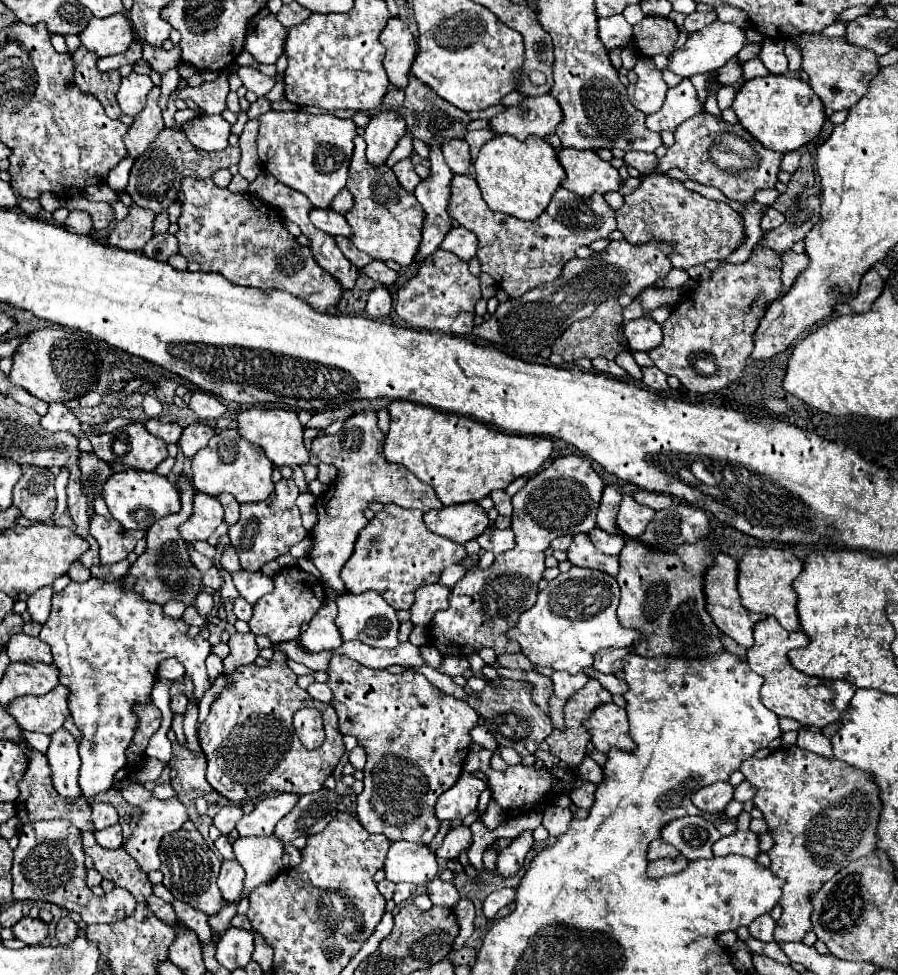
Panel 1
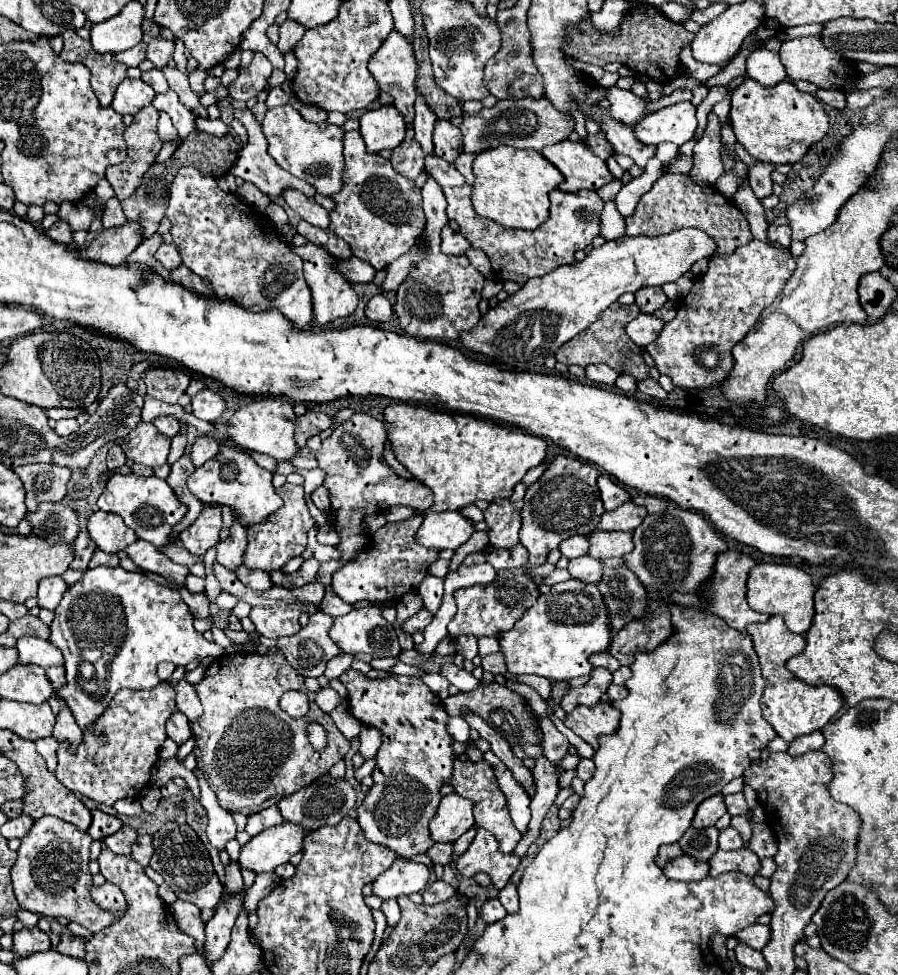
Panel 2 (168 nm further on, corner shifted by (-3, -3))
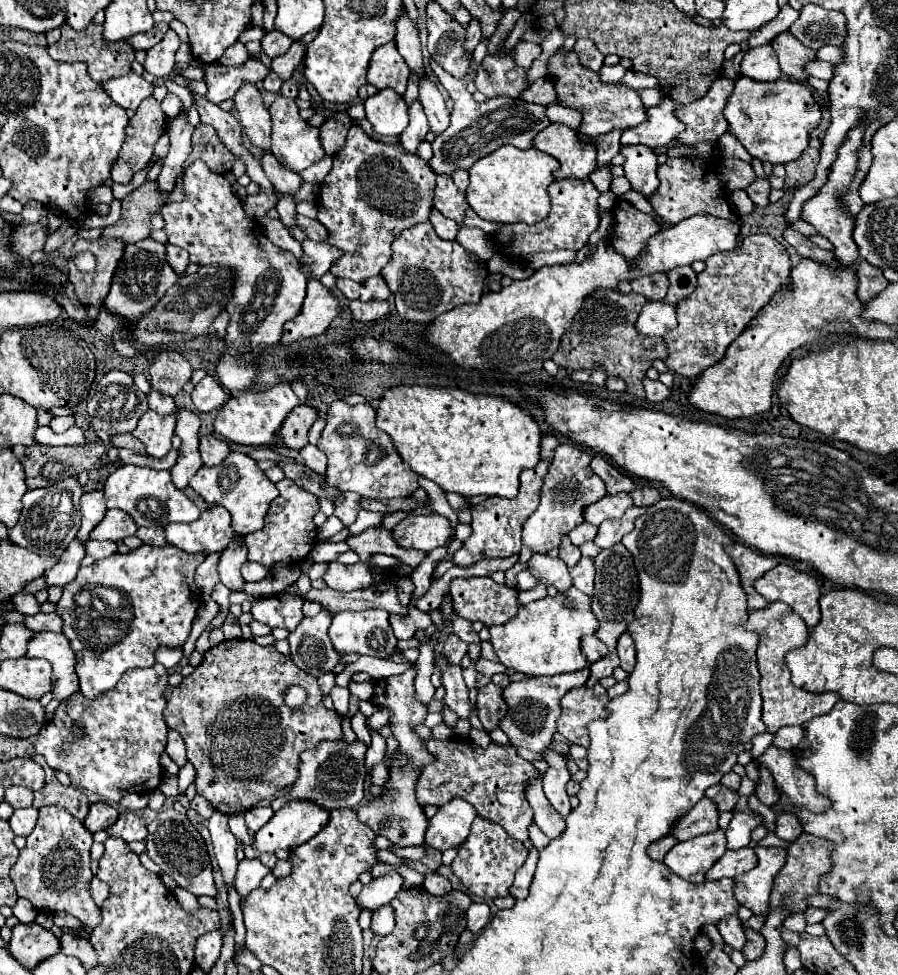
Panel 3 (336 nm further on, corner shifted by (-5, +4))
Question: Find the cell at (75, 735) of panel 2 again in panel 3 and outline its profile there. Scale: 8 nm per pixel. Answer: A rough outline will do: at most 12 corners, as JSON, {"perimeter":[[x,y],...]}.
{"perimeter":[[36,632],[28,658],[46,658],[52,694],[64,704],[80,688],[76,660],[62,634]]}

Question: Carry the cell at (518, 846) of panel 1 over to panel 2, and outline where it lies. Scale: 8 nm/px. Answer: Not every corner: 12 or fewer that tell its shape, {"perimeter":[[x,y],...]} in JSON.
{"perimeter":[[544,757],[534,759],[536,795],[530,803],[532,821],[514,853],[540,835],[540,823],[558,795],[558,773]]}

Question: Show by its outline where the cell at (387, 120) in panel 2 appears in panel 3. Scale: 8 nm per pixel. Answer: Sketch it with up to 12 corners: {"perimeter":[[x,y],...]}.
{"perimeter":[[392,88],[366,102],[366,120],[380,136],[400,136],[408,106]]}

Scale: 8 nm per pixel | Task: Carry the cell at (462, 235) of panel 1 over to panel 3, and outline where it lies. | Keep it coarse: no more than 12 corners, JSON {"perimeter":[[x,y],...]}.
{"perimeter":[[436,208],[430,214],[436,234],[444,240],[456,240],[458,224]]}

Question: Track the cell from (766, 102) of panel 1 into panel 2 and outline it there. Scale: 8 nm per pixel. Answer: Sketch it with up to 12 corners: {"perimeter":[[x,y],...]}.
{"perimeter":[[784,79],[732,91],[730,125],[758,161],[800,161],[828,131]]}

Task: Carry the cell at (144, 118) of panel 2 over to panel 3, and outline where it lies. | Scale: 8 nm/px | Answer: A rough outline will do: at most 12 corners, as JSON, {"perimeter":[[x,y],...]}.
{"perimeter":[[146,98],[126,126],[112,180],[128,184],[148,164],[166,114]]}

